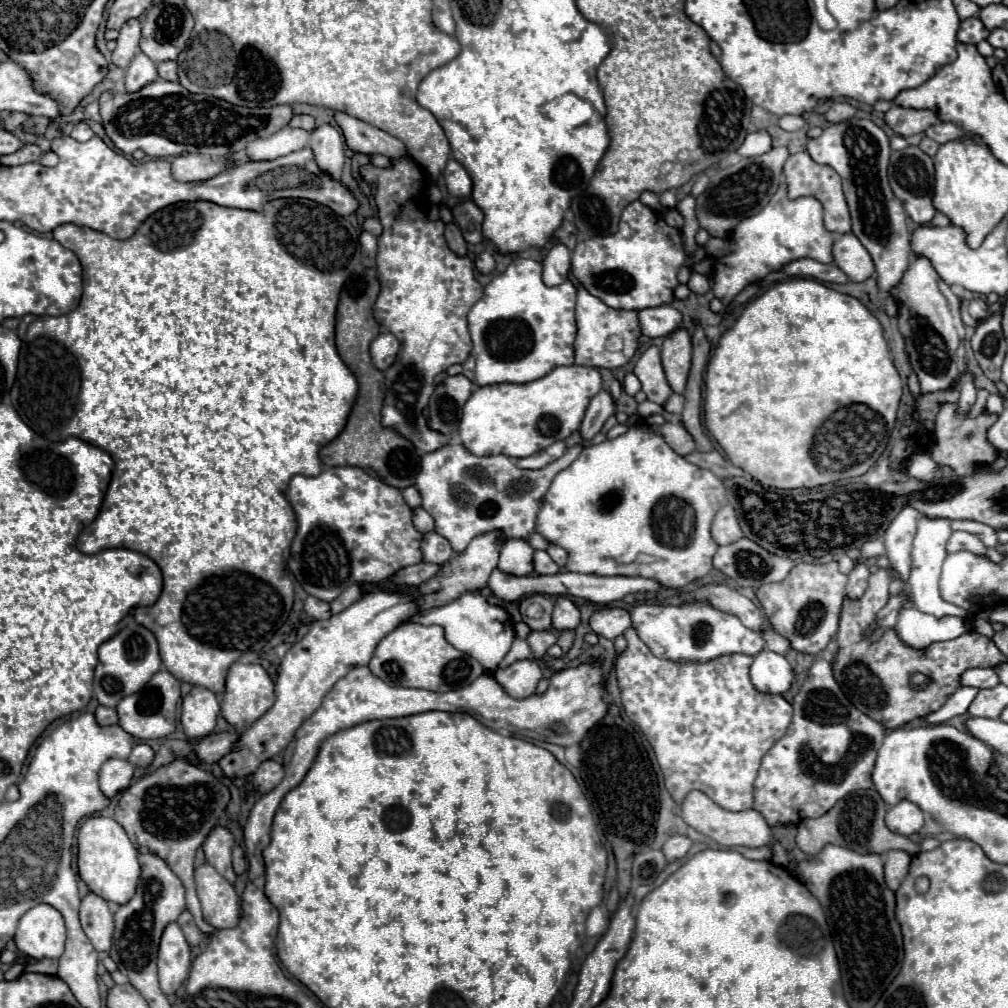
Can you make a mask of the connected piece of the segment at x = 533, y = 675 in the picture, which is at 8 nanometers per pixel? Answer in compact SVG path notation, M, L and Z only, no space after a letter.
M518 660L494 672L494 678L512 698L526 698L536 692L536 686L542 678L542 670L534 660Z

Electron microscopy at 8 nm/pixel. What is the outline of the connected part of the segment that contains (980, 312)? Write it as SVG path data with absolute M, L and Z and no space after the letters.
M972 300L968 304L968 312L974 320L984 320L988 316L988 304L984 300Z

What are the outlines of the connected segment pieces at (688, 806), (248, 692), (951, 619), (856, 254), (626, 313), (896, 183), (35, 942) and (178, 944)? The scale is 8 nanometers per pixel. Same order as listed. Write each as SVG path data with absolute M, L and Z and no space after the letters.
M690 792L686 800L682 802L682 818L698 832L704 836L710 836L722 846L748 846L748 848L762 848L770 846L774 836L770 826L766 824L764 816L756 810L746 810L746 812L730 812L720 808L716 802L712 802L704 792Z
M232 664L226 676L226 688L222 694L220 714L222 718L234 728L242 730L244 726L254 724L270 706L274 704L274 682L270 680L268 672L260 664Z
M902 610L896 622L898 636L912 648L926 648L938 640L952 640L972 628L970 620L956 616L930 616L920 610Z
M842 234L834 242L834 262L852 282L864 282L874 274L874 264L866 248L854 234Z
M582 286L578 290L576 300L576 324L578 324L578 336L574 342L574 364L582 366L594 366L594 368L620 368L634 356L638 348L640 332L640 320L636 310L614 310L596 296L590 296Z
M908 146L900 152L892 152L890 166L888 166L888 178L890 188L894 196L904 204L904 210L908 216L918 222L926 224L936 214L936 208L932 206L932 188L934 188L934 162L930 156L926 156L918 146Z
M38 904L28 910L16 930L18 950L34 960L60 958L64 954L66 926L62 914L50 904Z
M170 922L164 928L158 946L158 976L160 988L166 996L176 994L176 990L184 984L190 972L190 962L192 962L190 944L186 942L180 926L176 922Z

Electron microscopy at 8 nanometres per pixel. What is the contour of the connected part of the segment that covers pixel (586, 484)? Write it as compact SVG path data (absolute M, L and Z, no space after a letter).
M638 422L634 426L628 428L626 434L612 438L612 440L604 440L602 444L596 446L586 446L580 456L566 468L562 470L550 484L550 490L546 492L546 496L542 498L542 508L538 512L538 524L536 524L536 532L542 534L550 544L556 544L560 548L564 548L568 552L568 562L566 562L566 570L570 572L580 572L580 574L598 574L598 576L640 576L640 578L650 578L656 580L658 584L662 584L664 588L672 588L672 590L680 590L684 586L688 586L690 582L706 576L712 570L712 556L718 550L718 544L712 540L710 536L710 524L714 514L718 512L718 508L722 508L726 504L726 488L722 484L720 478L716 478L712 472L702 470L694 464L690 464L686 458L678 456L668 444L666 440L662 440L662 436L658 432L654 432L646 422Z

